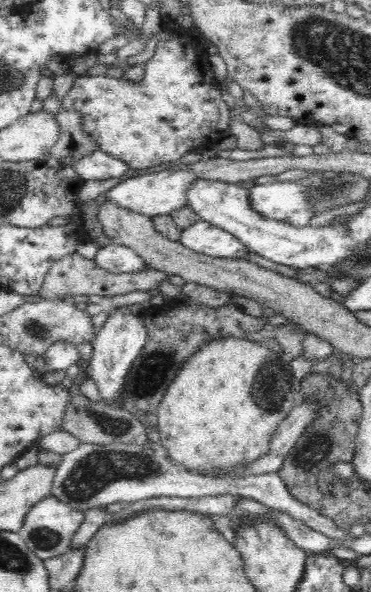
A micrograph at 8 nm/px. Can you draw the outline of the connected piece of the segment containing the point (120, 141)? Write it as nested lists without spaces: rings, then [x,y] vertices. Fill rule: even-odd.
[[[162,17],[164,29],[171,33],[168,40],[158,42],[155,55],[146,62],[146,72],[141,81],[124,80],[108,75],[80,75],[70,90],[61,99],[61,109],[77,111],[82,115],[82,130],[90,135],[98,150],[105,151],[123,161],[131,169],[145,170],[160,163],[178,161],[190,151],[214,149],[218,141],[229,134],[229,107],[220,95],[220,81],[214,77],[209,61],[200,55],[202,65],[198,67],[198,45],[200,54],[206,49],[206,41],[198,41],[192,29],[184,29],[167,17]]]

